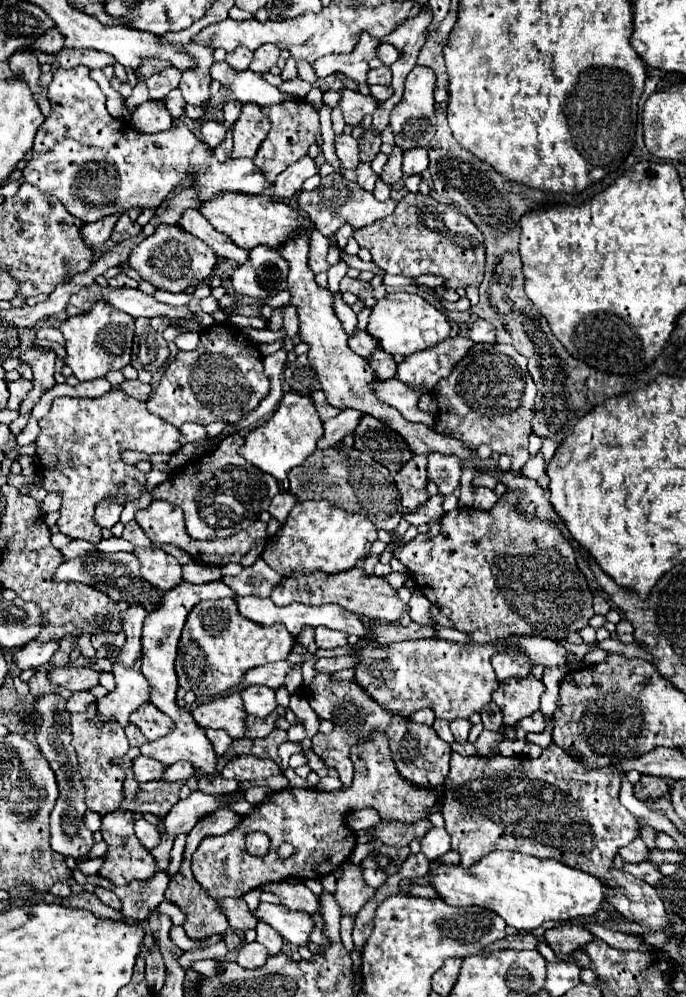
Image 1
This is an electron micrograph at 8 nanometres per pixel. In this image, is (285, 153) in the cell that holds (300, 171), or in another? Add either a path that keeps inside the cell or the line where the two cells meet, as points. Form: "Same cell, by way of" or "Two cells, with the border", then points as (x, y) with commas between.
Two cells, with the border (272, 185), (275, 183), (276, 177), (282, 171), (285, 171), (288, 165), (295, 163), (299, 158), (305, 157), (308, 154)

